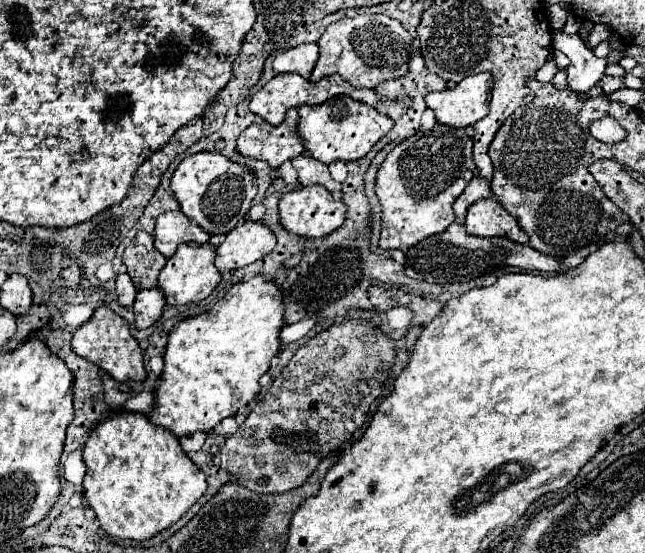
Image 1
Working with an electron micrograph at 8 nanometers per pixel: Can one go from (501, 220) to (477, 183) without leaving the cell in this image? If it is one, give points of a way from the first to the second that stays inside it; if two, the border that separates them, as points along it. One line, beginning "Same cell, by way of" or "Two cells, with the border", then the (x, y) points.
Two cells, with the border (464, 223), (464, 221), (466, 220), (467, 210), (475, 202), (479, 202), (479, 200), (493, 196)

